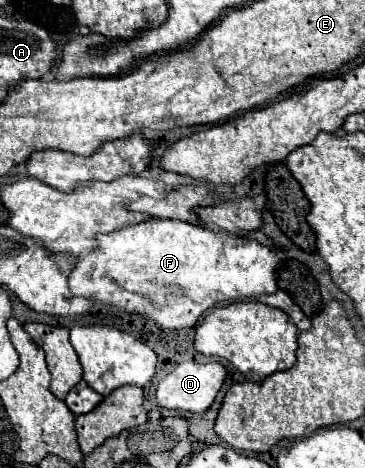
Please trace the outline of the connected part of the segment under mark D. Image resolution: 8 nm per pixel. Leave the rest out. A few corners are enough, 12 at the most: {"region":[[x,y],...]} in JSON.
{"region":[[218,361],[180,363],[156,389],[160,407],[206,411],[226,369]]}

